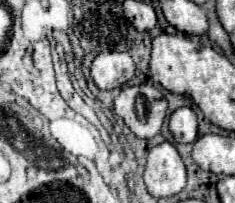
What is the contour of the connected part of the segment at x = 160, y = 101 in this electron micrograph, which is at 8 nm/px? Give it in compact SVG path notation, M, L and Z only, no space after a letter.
M122 85L120 95L114 99L114 113L122 117L122 121L130 127L130 131L140 139L152 139L160 133L168 109L168 101L160 93L160 89L152 85Z

